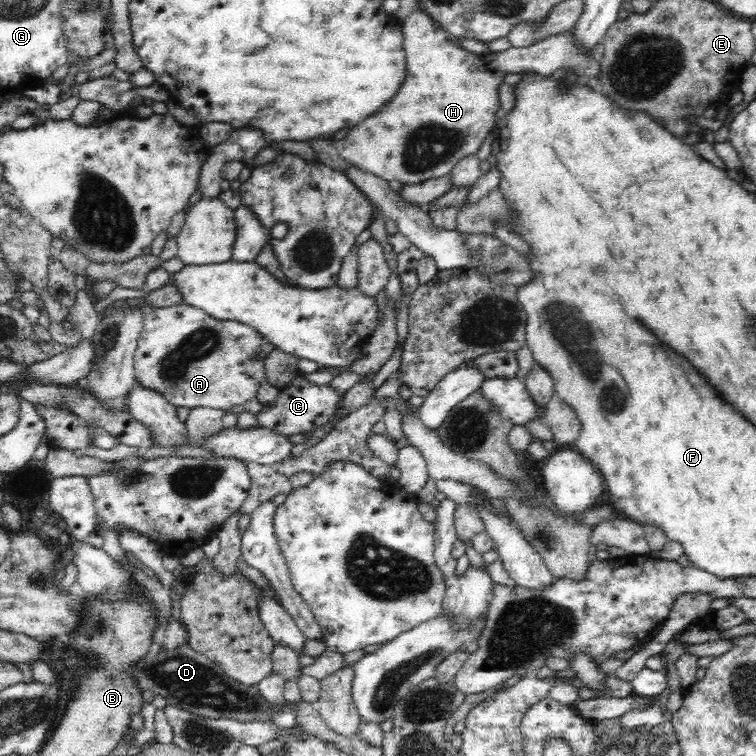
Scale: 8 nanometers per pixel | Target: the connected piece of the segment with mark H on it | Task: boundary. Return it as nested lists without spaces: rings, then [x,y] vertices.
[[[418,9],[405,19],[401,29],[408,72],[400,88],[390,102],[378,108],[378,114],[353,126],[344,139],[330,138],[348,166],[387,183],[398,180],[417,185],[445,177],[463,158],[476,155],[496,122],[500,110],[497,88],[506,72],[532,70],[539,76],[566,72],[589,79],[601,71],[598,56],[579,46],[571,30],[530,46],[477,55],[453,44],[448,31]]]

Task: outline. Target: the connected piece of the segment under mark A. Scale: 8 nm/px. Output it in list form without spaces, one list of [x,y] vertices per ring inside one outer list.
[[[184,304],[167,307],[154,307],[142,314],[137,350],[134,356],[134,369],[137,385],[158,392],[170,405],[194,410],[210,408],[224,414],[230,409],[257,399],[258,388],[268,383],[266,358],[276,347],[253,327],[236,321],[219,321],[202,309]]]

